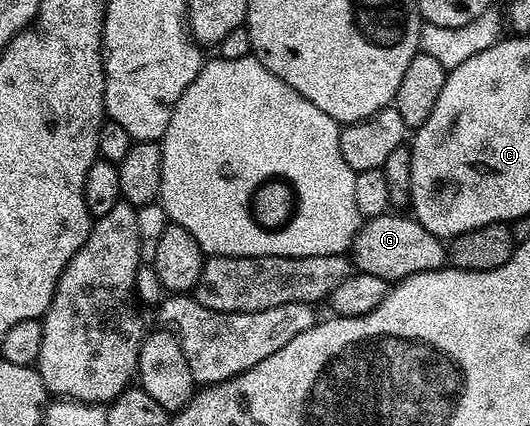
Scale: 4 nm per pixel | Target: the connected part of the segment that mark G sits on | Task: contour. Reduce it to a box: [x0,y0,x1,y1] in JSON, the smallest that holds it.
[351,212,446,284]

